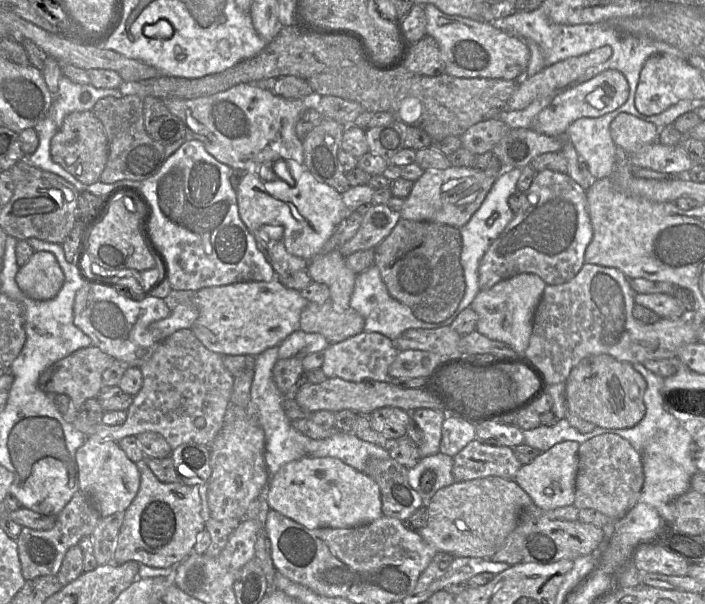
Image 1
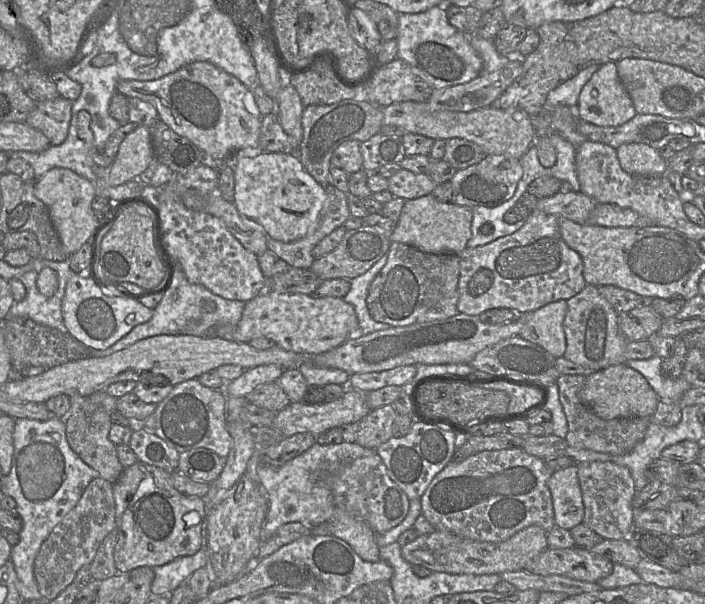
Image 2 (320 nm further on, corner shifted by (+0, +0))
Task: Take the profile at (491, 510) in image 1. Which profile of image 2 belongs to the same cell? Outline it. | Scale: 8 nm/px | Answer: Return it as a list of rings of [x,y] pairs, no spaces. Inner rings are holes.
[[[537,525],[528,526],[503,542],[479,542],[449,532],[435,530],[419,535],[402,546],[403,558],[412,566],[423,566],[432,572],[451,574],[501,574],[524,570],[527,562],[548,547],[547,532]]]

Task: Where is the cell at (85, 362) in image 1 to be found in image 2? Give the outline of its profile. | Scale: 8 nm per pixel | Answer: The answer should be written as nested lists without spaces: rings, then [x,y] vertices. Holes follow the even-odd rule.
[[[71,395],[70,409],[64,420],[71,449],[84,463],[96,470],[101,478],[115,484],[125,468],[118,460],[116,445],[109,440],[112,426],[110,414],[103,407],[93,403],[89,396]]]

